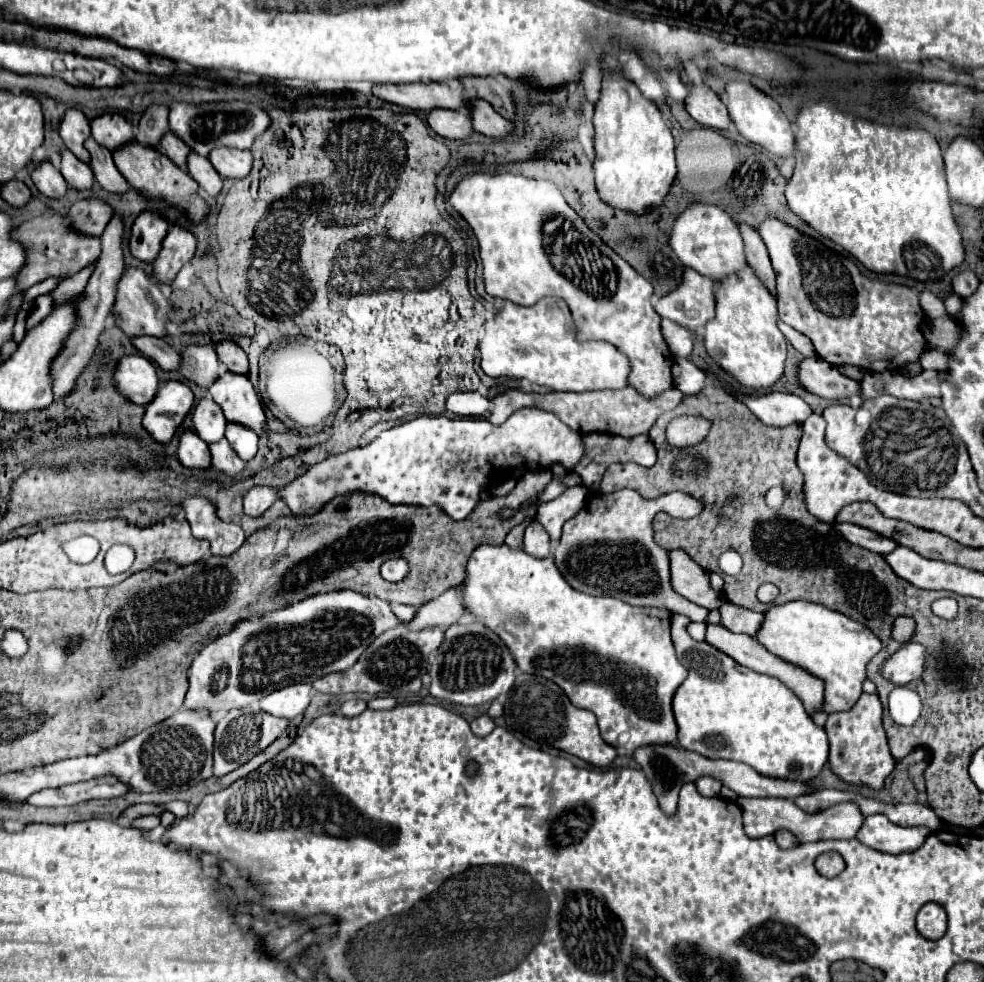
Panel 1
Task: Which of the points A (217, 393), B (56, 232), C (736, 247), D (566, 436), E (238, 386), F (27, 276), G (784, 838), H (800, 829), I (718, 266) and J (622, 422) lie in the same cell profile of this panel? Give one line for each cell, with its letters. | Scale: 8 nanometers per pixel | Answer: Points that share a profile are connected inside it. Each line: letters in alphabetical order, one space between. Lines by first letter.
A E
B F
C I
D
G
H
J

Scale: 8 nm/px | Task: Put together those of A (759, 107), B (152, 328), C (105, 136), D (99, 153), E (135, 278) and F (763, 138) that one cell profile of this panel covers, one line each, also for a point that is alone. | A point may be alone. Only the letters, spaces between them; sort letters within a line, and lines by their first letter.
A F
B E
C
D

